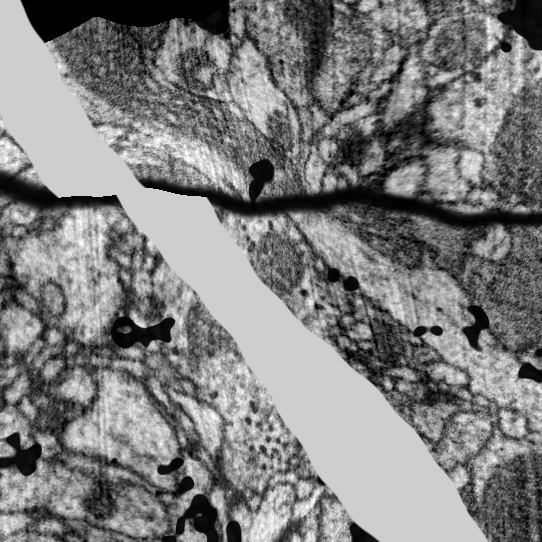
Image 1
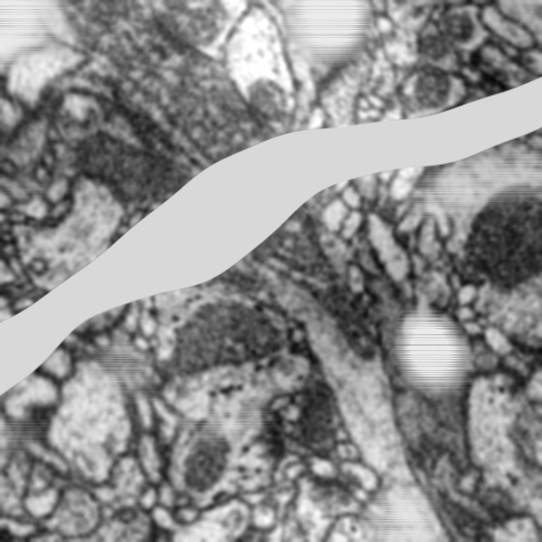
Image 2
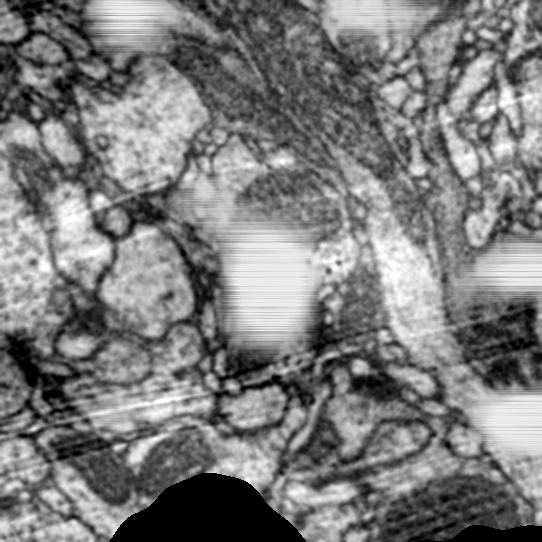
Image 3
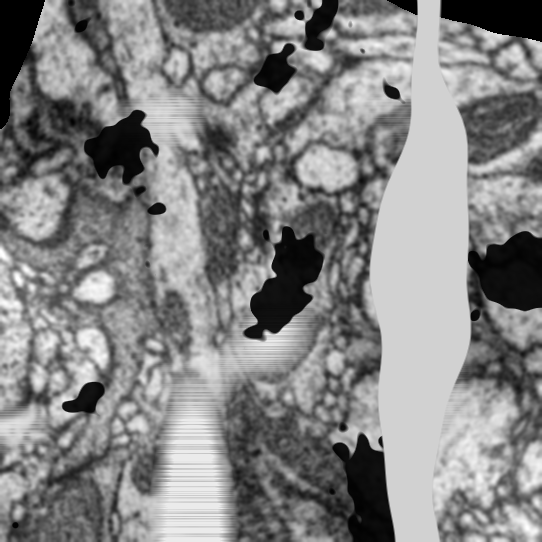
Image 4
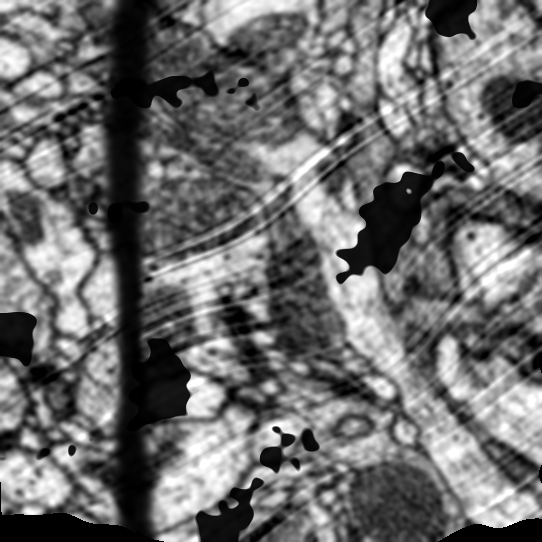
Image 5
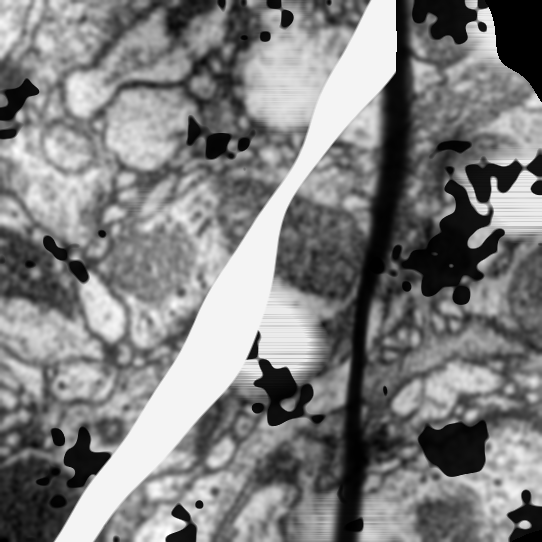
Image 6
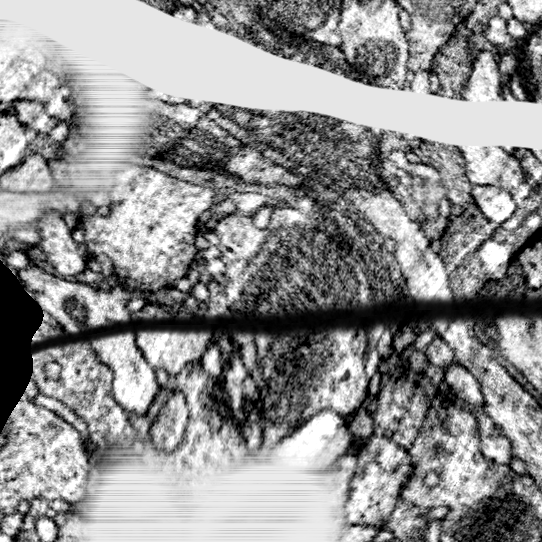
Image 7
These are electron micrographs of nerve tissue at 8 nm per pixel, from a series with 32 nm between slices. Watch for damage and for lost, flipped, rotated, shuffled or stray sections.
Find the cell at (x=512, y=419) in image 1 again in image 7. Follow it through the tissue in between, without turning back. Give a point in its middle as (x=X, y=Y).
(x=495, y=447)

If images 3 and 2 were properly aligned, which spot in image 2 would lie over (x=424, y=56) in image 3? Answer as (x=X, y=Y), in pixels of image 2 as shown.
(x=329, y=120)

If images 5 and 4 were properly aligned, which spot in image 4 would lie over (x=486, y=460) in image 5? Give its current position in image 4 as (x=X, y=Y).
(x=111, y=26)

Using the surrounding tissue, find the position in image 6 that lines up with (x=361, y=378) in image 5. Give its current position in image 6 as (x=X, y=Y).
(x=231, y=429)

